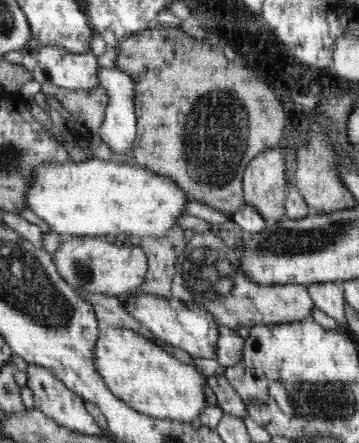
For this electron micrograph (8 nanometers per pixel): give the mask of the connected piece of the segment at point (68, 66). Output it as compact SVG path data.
M32 40L23 51L20 51L20 57L16 60L16 63L26 67L34 75L36 82L40 82L42 85L52 83L68 90L94 90L94 88L101 86L100 79L98 79L98 70L102 66L92 52L72 54L61 47L58 48L50 44L44 45Z

